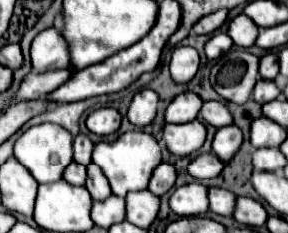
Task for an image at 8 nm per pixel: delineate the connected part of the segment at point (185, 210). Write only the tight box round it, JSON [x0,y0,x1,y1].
[171,183,209,217]

